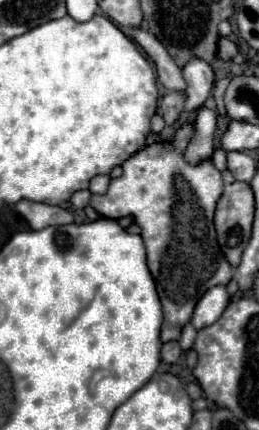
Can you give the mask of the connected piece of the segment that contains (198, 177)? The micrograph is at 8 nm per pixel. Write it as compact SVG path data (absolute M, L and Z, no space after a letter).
M183 125L171 143L153 143L131 155L123 163L123 175L113 179L105 195L93 195L91 207L107 219L119 219L121 215L133 215L135 223L143 229L141 237L147 247L147 265L157 283L157 293L163 305L163 327L161 341L179 341L181 329L189 323L193 315L193 307L199 303L201 295L209 287L227 285L233 277L233 269L223 255L219 255L219 245L215 239L213 213L215 203L223 193L221 173L213 167L211 161L203 161L201 165L187 165L183 159L183 149L187 147L193 135L193 125Z

